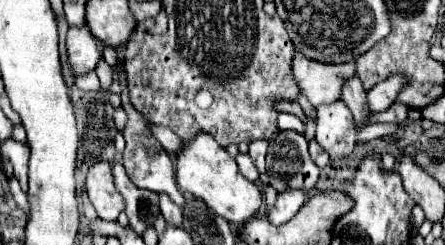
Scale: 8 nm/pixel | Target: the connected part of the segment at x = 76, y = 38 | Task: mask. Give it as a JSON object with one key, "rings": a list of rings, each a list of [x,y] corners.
{"rings":[[[69,27],[67,53],[69,53],[69,61],[75,69],[75,75],[95,69],[95,65],[99,61],[99,51],[95,47],[95,39],[87,27],[83,27],[83,29]]]}

